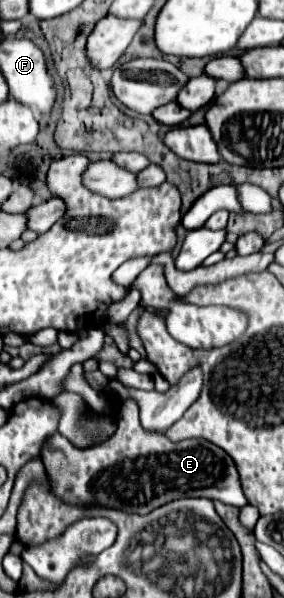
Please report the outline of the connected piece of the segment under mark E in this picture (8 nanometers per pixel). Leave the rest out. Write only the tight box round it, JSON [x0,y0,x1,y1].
[41,398,247,514]

